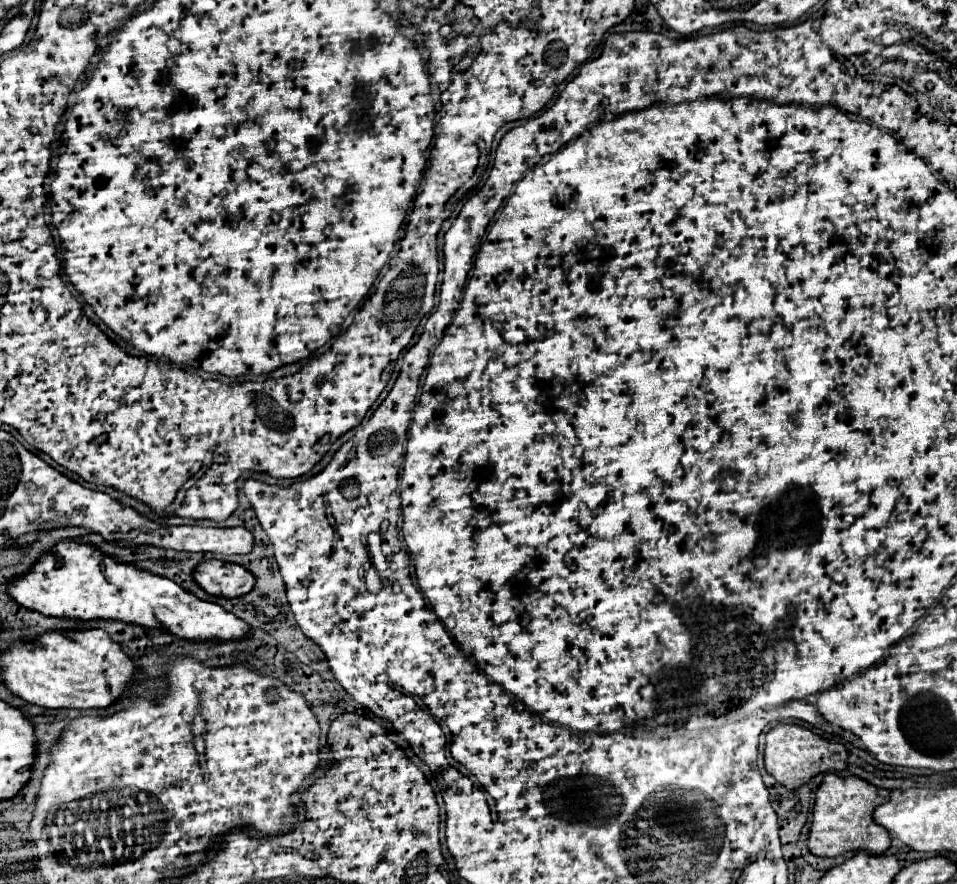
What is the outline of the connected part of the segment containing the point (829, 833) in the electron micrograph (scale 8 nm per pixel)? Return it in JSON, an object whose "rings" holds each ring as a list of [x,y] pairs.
{"rings":[[[827,774],[815,796],[813,826],[809,834],[809,850],[815,856],[841,856],[845,852],[865,850],[871,854],[883,854],[891,846],[889,832],[873,820],[873,810],[879,804],[889,802],[891,792],[865,782],[859,776],[835,776]]]}

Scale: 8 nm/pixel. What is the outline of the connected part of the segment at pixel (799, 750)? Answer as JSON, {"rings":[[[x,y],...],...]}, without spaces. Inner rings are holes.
{"rings":[[[777,724],[767,732],[765,740],[765,768],[767,772],[787,788],[799,788],[821,772],[843,770],[847,766],[847,750],[839,742],[825,740],[811,730],[797,724]],[[831,754],[839,754],[839,762],[831,762]]]}

